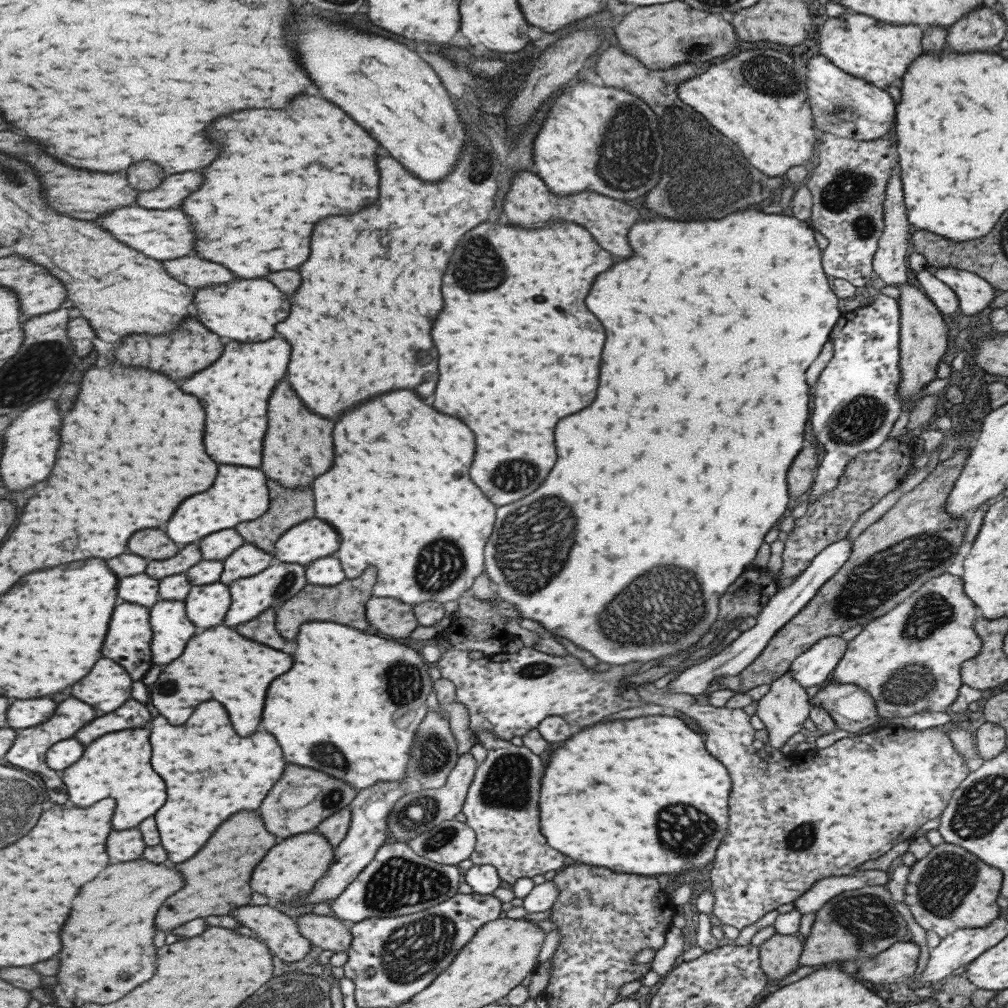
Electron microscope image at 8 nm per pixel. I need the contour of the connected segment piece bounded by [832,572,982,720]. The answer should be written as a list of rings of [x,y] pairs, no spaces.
[[[950,573],[938,580],[928,580],[916,590],[904,604],[894,608],[882,618],[874,618],[862,632],[848,641],[846,654],[840,658],[832,672],[838,684],[856,684],[869,692],[875,700],[880,720],[882,718],[906,718],[916,712],[949,712],[952,702],[958,698],[962,686],[960,668],[966,660],[978,656],[982,639],[974,630],[976,606],[962,590],[962,578]]]

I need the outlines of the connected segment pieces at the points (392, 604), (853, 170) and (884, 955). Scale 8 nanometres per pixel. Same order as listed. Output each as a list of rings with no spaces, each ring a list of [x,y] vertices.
[[[375,595],[366,602],[366,618],[372,626],[392,638],[406,638],[419,625],[413,605],[400,600],[378,598]]]
[[[823,133],[816,140],[814,146],[818,165],[806,178],[805,186],[811,192],[812,214],[808,220],[813,230],[818,230],[828,239],[828,246],[822,251],[822,265],[824,273],[829,278],[843,279],[851,283],[856,289],[871,283],[874,276],[873,261],[878,242],[883,235],[884,199],[886,199],[886,185],[890,179],[892,167],[897,166],[898,153],[891,148],[888,139],[882,137],[861,141]]]
[[[911,939],[892,944],[874,960],[864,962],[854,980],[872,982],[882,990],[906,983],[918,968],[919,955],[920,946]]]

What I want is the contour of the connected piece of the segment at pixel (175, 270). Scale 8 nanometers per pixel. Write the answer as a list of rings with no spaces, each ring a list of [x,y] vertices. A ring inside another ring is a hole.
[[[196,256],[163,261],[163,266],[168,272],[172,272],[172,276],[176,276],[180,282],[194,286],[194,288],[224,284],[224,282],[232,282],[236,278],[228,268],[202,260],[202,258],[196,258]]]

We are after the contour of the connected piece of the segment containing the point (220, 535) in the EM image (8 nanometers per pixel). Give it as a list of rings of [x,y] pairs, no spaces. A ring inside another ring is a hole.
[[[236,528],[224,531],[212,532],[208,536],[196,542],[204,560],[224,561],[232,552],[236,552],[244,544],[245,540],[240,536]]]

